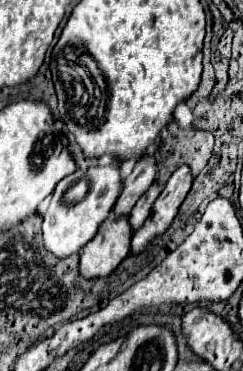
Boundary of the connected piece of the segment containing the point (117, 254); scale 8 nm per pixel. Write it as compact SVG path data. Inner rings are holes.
M129 216L109 218L99 226L95 238L83 246L79 270L85 278L103 278L109 276L129 254L131 246L131 224Z

